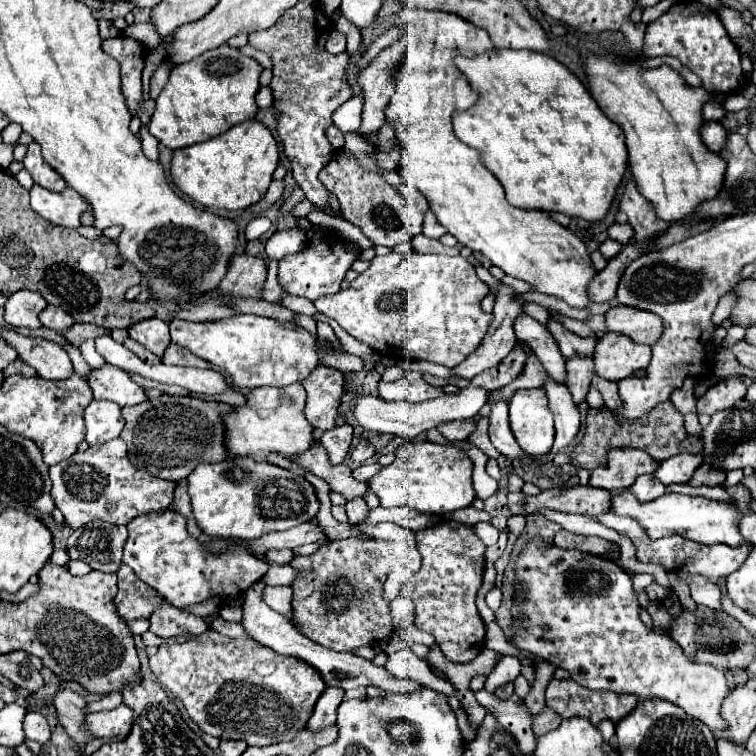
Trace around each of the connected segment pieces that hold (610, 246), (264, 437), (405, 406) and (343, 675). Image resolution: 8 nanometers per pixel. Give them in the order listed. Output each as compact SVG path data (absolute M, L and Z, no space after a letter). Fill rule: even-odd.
M606 239L606 241L600 245L600 253L602 253L606 259L612 259L620 249L622 249L622 245L620 245L618 241L612 241L612 239Z
M292 383L288 387L258 387L248 393L248 405L236 407L234 413L226 417L226 437L232 455L256 455L256 453L282 453L284 457L300 455L312 445L312 425L306 423L302 413L306 403L306 393L302 383Z
M466 387L460 389L454 395L444 393L442 397L422 401L422 403L408 403L408 401L384 401L382 397L370 397L370 395L356 395L352 401L352 415L360 423L360 427L374 431L374 433L390 433L390 435L400 435L404 439L416 439L418 435L426 433L428 429L436 427L442 421L450 419L468 419L468 417L458 417L458 415L470 415L476 417L478 411L486 405L488 401L488 391L482 387Z
M258 581L254 583L248 593L246 593L246 601L244 601L244 617L242 617L242 625L244 629L250 633L252 639L256 639L258 643L270 647L272 651L280 653L280 655L286 655L286 657L296 657L304 663L308 663L310 667L314 667L322 679L326 681L326 685L332 685L332 687L342 687L342 689L356 689L356 687L366 687L370 683L382 687L384 691L390 691L390 693L412 693L414 689L420 689L422 685L412 681L412 679L406 679L406 681L400 681L400 679L394 679L388 675L388 671L384 667L376 667L372 661L368 659L362 659L358 655L352 655L352 653L338 653L338 651L332 651L332 649L326 649L314 641L310 641L306 635L302 635L284 615L272 611L264 599L262 599L262 593L266 589L266 583L264 581Z

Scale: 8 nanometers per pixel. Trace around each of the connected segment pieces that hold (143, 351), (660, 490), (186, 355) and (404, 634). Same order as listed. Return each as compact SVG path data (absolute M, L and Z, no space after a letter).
M126 339L124 341L124 347L128 347L130 351L134 351L142 361L146 361L146 363L150 363L150 365L154 365L154 363L160 363L160 357L156 357L152 351L148 351L144 345L140 345L140 343L136 343L134 339Z
M642 475L636 479L636 483L630 487L630 493L640 501L640 503L646 503L646 501L654 501L658 497L662 497L666 493L666 487L660 483L660 481L654 481L654 477L650 475Z
M176 343L168 345L168 349L164 351L164 357L162 357L162 363L168 363L168 365L188 365L188 367L204 367L204 369L212 367L204 359L196 357L194 353L190 353L190 349L184 349L184 347L176 345Z
M414 624L409 625L404 631L402 631L400 637L408 645L419 643L430 648L435 644L435 639L432 635L419 630L414 626Z

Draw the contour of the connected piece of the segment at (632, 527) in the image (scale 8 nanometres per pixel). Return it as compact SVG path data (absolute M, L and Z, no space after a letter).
M612 511L608 513L602 513L602 515L596 515L598 523L630 537L630 541L634 543L636 547L636 559L640 563L660 563L666 571L674 571L674 577L684 581L686 585L690 585L690 579L694 575L700 575L704 577L706 581L710 583L718 583L718 579L722 577L728 577L730 573L734 573L736 569L740 569L742 561L746 559L746 553L750 553L750 547L748 545L746 549L734 549L734 547L728 547L728 545L702 545L702 543L694 543L682 535L670 535L670 537L662 537L662 539L652 539L648 537L646 529L640 527L640 523L632 517L624 517L624 515L616 515Z

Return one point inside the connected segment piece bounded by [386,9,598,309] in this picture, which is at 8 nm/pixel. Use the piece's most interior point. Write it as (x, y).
(466, 198)

